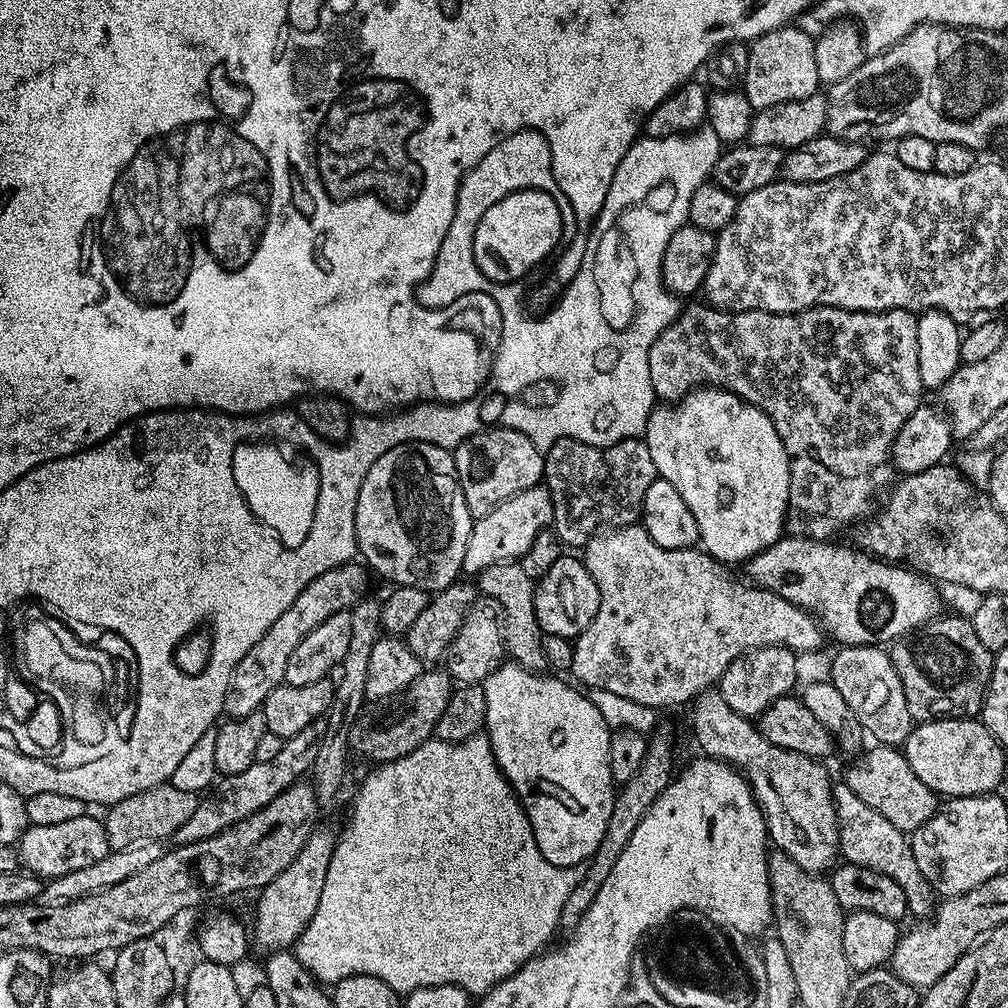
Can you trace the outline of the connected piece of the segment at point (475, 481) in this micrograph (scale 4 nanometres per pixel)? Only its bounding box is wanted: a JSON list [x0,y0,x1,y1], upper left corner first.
[454,426,545,518]

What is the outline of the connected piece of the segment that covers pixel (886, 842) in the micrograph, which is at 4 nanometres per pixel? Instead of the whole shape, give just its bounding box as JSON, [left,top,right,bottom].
[836,790,938,917]

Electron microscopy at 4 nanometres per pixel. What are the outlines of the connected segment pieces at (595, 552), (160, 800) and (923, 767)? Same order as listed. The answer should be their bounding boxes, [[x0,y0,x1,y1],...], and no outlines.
[[570,523,822,710],[103,782,198,850],[902,719,1005,798]]

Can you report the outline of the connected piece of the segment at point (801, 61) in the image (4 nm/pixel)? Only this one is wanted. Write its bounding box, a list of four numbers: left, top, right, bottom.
[742,26,822,110]

